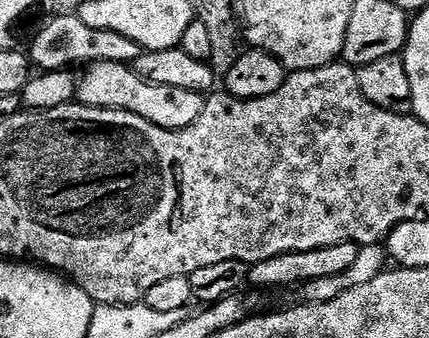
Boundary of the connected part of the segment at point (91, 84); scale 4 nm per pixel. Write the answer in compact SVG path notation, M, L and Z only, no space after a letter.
M93 62L82 71L77 81L77 101L92 109L120 109L137 115L151 125L162 129L184 129L201 115L204 94L185 91L181 87L157 87L157 83L145 83L130 64L121 62Z

